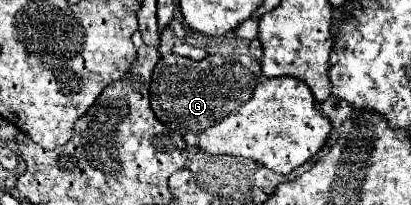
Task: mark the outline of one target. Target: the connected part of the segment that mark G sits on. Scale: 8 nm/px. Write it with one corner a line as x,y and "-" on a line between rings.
177,55
163,57
155,71
151,83
151,109
161,123
173,131
181,131
189,145
201,147
213,155
237,155
253,159
267,169
281,175
289,175
299,165
307,163
331,137
329,117
317,109
313,93
309,87
295,77
275,77
267,79
261,71
257,59
251,65
241,65
237,61
213,61
205,57
201,61
191,61

